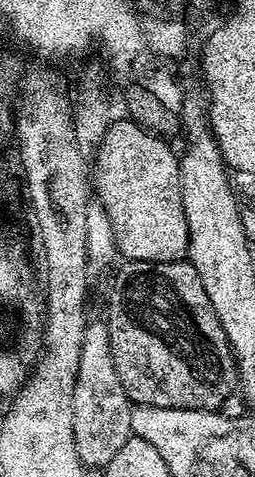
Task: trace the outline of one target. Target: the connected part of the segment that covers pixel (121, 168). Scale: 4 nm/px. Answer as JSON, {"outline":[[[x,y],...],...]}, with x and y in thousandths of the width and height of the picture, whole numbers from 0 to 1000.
{"outline":[[[510,245],[478,247],[455,252],[447,260],[424,270],[424,275],[408,283],[404,300],[392,302],[384,310],[376,310],[365,317],[365,329],[373,329],[373,342],[365,333],[365,409],[369,415],[388,423],[392,430],[400,430],[412,438],[412,447],[424,449],[427,455],[427,468],[439,474],[443,484],[443,497],[451,499],[451,522],[455,528],[471,537],[486,535],[486,545],[498,547],[525,547],[537,551],[698,551],[706,547],[733,543],[733,516],[741,514],[741,472],[733,470],[733,457],[725,455],[725,430],[718,428],[718,390],[710,388],[710,379],[702,377],[702,338],[706,327],[694,323],[686,325],[686,317],[678,310],[667,308],[663,302],[651,300],[643,285],[635,281],[612,279],[604,275],[580,275],[573,268],[565,268],[553,260],[529,258],[525,252],[518,252]]]}

